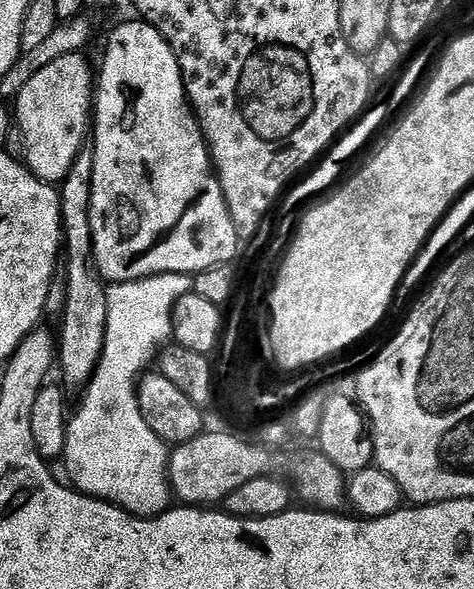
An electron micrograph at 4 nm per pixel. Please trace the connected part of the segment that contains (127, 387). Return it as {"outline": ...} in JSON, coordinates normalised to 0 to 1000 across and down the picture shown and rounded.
{"outline":[[[340,463],[327,470],[306,470],[293,477],[251,477],[234,482],[224,494],[228,508],[228,548],[219,596],[211,603],[198,638],[181,649],[173,683],[165,696],[154,696],[139,723],[139,803],[146,822],[167,837],[207,844],[289,878],[321,878],[352,862],[363,851],[363,832],[352,796],[361,764],[312,725],[291,683],[291,659],[304,635],[327,618],[335,598],[367,572],[367,523],[390,497],[403,496],[403,472],[390,463]]]}

